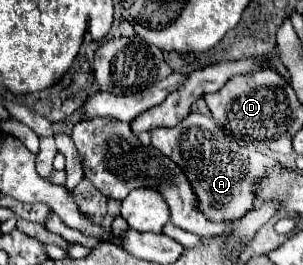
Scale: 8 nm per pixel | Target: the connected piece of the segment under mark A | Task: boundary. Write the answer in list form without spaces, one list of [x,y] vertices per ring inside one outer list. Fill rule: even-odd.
[[[191,112],[189,118],[179,122],[175,128],[155,128],[151,132],[151,144],[181,166],[187,180],[191,180],[189,184],[199,200],[199,210],[211,222],[241,220],[249,210],[253,210],[255,184],[269,168],[285,168],[281,162],[255,148],[239,146],[213,118],[195,112]]]

